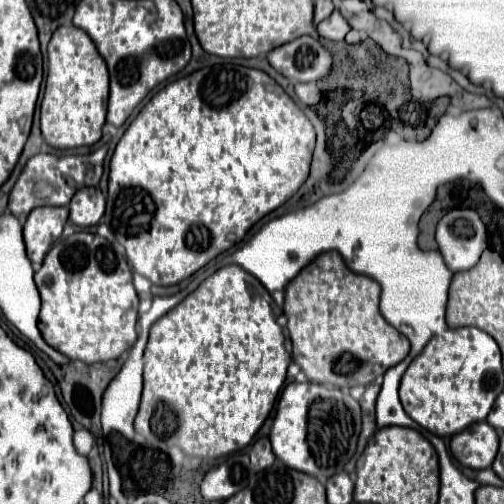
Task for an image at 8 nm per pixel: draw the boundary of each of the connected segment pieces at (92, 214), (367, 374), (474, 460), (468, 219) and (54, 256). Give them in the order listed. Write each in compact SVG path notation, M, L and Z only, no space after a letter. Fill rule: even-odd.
M81 188L77 196L73 196L69 204L69 220L81 228L89 228L99 224L105 212L105 196L99 188Z
M337 252L317 256L285 288L283 310L289 320L287 330L293 342L293 362L307 374L307 382L341 390L357 400L359 408L367 384L375 382L409 354L409 340L387 324L379 312L379 292L375 280L353 274Z
M477 422L451 438L451 454L463 466L489 468L499 448L497 430L487 422Z
M469 208L447 212L437 224L437 244L451 272L473 268L487 248L487 228Z
M75 232L69 238L57 240L57 244L47 252L41 270L35 272L35 284L41 294L41 314L39 314L41 336L49 346L65 354L69 360L81 360L85 364L117 360L125 350L129 350L135 344L139 298L133 288L131 268L127 260L123 256L119 258L113 246L99 234Z

